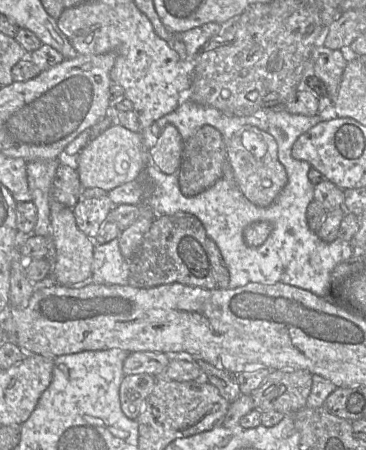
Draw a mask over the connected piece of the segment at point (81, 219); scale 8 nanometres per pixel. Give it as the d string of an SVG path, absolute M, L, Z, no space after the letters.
M104 195L97 198L81 199L72 208L72 211L78 229L87 237L94 239L114 207L108 195Z

